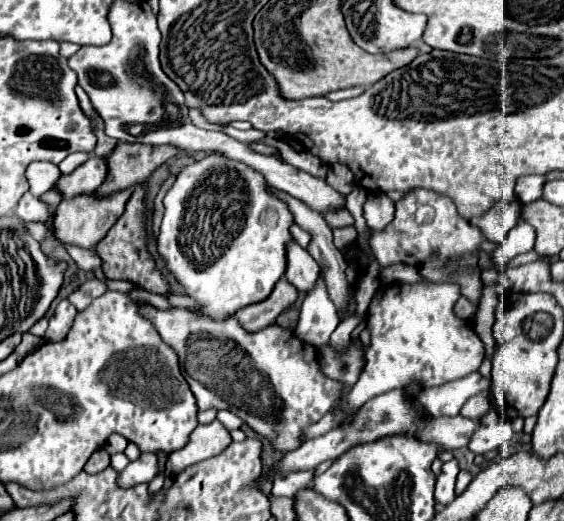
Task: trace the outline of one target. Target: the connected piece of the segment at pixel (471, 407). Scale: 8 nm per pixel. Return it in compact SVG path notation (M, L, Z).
M479 393L475 397L471 397L463 409L461 409L461 415L463 417L469 417L469 419L481 419L487 411L491 409L491 399L489 399L489 393Z

